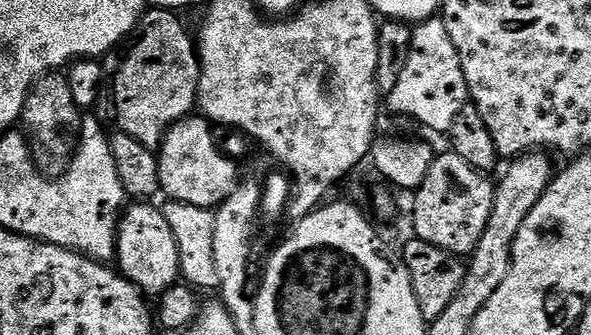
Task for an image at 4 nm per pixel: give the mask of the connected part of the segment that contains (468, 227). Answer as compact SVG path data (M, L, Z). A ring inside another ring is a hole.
M444 151L444 155L443 152L436 154L433 165L429 165L429 173L425 173L425 181L421 181L421 185L413 192L413 235L416 239L429 241L429 245L437 245L454 255L469 257L477 249L481 233L485 233L485 225L489 225L495 183L487 180L490 178L484 172L473 169L473 165L469 165L469 161L465 161L465 157L456 151Z

